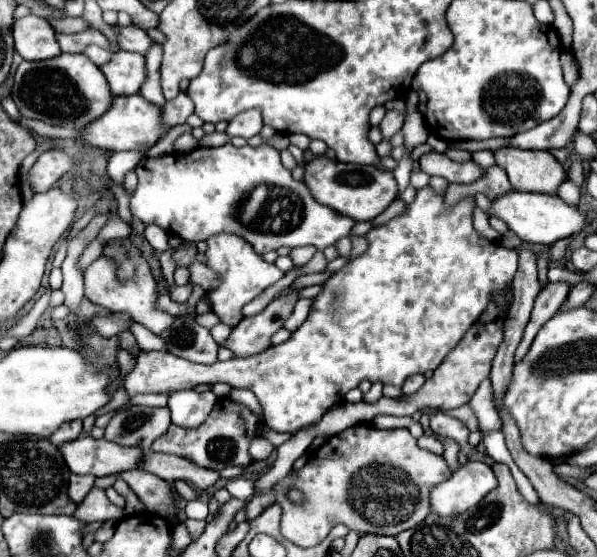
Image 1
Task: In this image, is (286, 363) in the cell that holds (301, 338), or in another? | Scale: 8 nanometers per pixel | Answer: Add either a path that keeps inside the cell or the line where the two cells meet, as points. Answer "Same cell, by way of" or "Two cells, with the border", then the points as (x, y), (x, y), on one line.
Same cell, by way of (290, 350)

